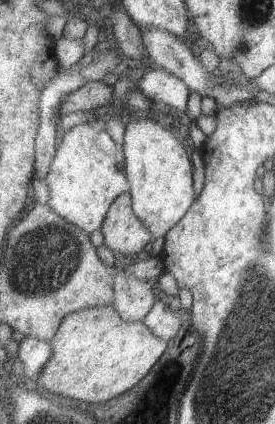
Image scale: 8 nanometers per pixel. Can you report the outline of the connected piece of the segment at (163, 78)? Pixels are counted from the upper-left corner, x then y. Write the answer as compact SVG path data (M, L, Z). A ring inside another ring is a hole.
M152 66L138 82L140 90L148 99L154 102L168 104L175 111L188 110L190 87L183 78L171 73L168 69Z

